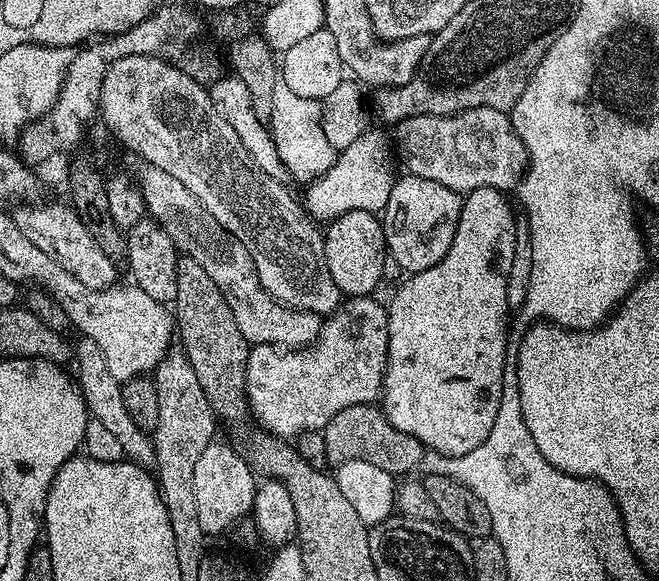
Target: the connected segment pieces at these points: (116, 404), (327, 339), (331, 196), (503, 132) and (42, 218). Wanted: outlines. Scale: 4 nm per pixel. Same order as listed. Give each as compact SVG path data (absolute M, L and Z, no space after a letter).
M81 337L75 345L74 358L75 364L77 363L76 368L80 371L78 387L84 396L89 417L102 422L102 426L107 426L117 436L125 457L131 463L141 466L151 465L156 459L156 445L153 437L137 426L134 418L130 418L130 410L126 410L126 402L122 399L122 382L118 378L114 378L114 374L110 374L106 358L103 357L98 344L93 339Z
M354 296L345 299L340 307L323 321L320 338L315 344L299 350L285 350L275 344L253 344L248 353L248 369L246 370L246 386L244 391L248 393L248 407L251 415L256 415L256 420L263 431L277 438L295 438L304 432L318 432L323 430L333 416L340 410L355 404L371 404L381 399L384 391L384 372L388 369L388 309L382 303L379 304L372 296Z
M364 132L350 146L346 146L337 155L334 166L326 174L311 181L302 195L302 207L313 220L331 222L350 210L366 210L383 213L398 179L398 160L394 155L393 145L380 132Z
M474 107L455 116L412 115L401 120L395 127L394 148L403 166L411 176L426 178L439 185L467 194L474 189L494 188L510 192L519 185L528 165L528 151L517 136L508 112L493 107Z
M71 207L24 208L20 213L15 213L14 219L18 230L22 230L22 234L26 234L26 238L30 238L34 246L38 246L38 250L50 254L50 258L54 258L67 272L74 274L74 278L82 282L82 286L103 290L117 283L117 265L110 258L106 258L106 254L102 254L98 242L90 238L90 230L82 226Z

